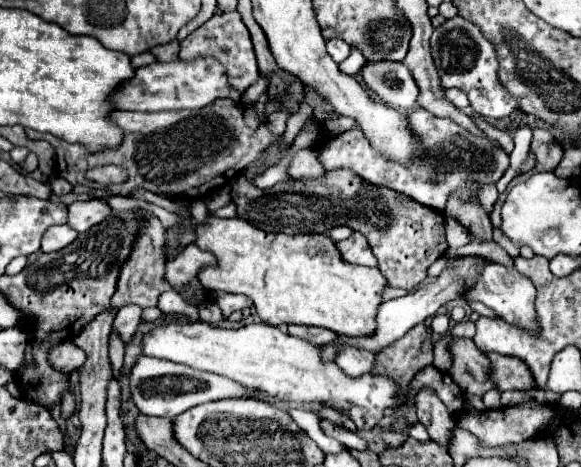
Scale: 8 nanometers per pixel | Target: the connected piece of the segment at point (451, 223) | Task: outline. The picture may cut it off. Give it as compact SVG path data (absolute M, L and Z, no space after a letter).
M446 218L446 240L448 240L450 248L460 248L460 246L472 242L472 236L460 222Z

